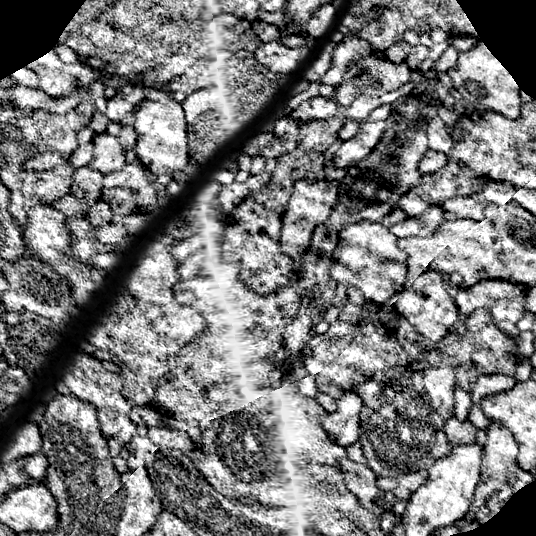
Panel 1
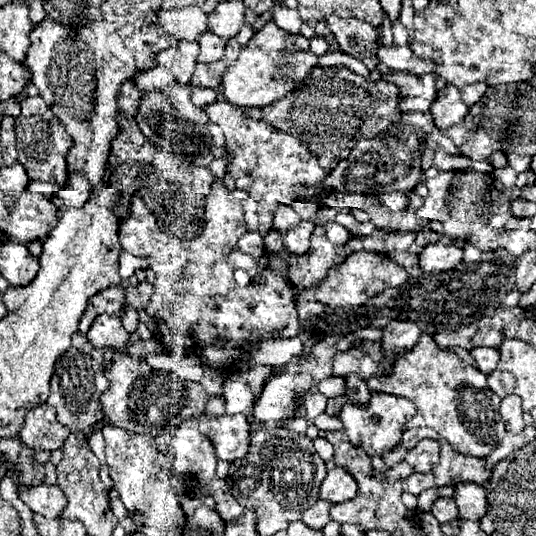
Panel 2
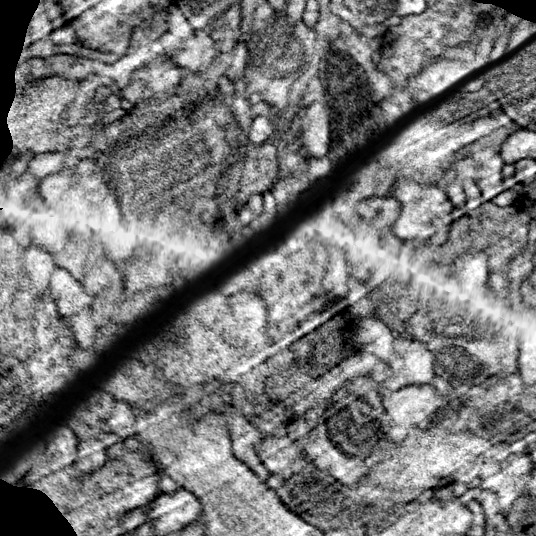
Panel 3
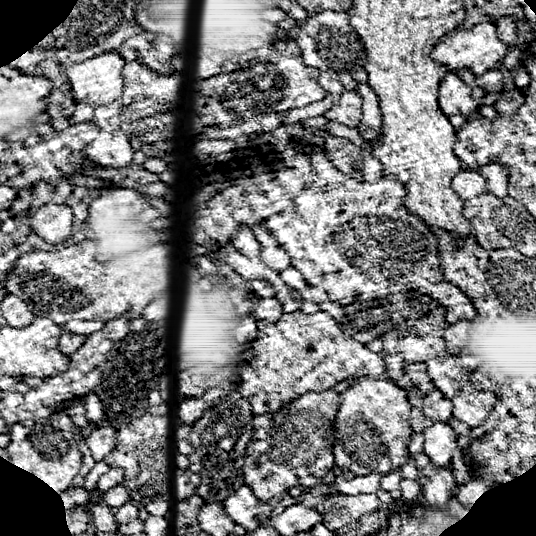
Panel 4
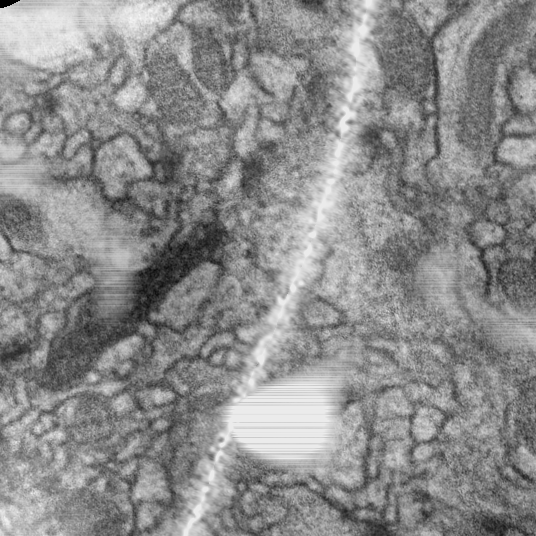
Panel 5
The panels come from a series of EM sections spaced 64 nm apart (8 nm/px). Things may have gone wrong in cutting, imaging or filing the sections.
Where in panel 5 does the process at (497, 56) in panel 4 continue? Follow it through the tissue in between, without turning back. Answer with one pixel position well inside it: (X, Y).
(531, 92)

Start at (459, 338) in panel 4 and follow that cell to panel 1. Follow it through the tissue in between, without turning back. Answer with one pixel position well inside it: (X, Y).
(71, 207)

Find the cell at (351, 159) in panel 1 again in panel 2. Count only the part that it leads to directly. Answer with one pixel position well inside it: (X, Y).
(437, 257)

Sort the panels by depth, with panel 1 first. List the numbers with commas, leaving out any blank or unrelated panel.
1, 5, 3, 2, 4

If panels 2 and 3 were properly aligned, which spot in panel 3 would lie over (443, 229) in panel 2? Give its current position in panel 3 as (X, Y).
(288, 118)

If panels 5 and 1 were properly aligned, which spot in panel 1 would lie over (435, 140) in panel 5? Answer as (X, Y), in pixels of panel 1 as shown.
(104, 428)

